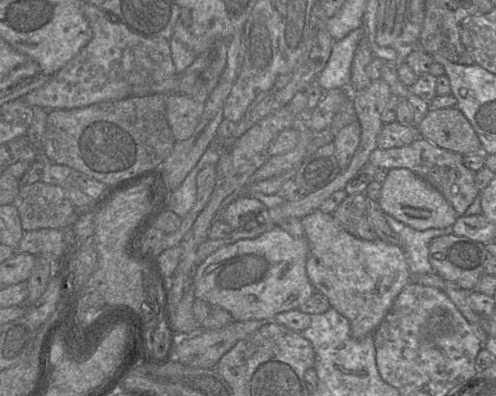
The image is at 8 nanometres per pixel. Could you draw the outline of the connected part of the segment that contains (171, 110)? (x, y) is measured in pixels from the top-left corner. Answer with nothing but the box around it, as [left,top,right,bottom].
[166,94,204,141]

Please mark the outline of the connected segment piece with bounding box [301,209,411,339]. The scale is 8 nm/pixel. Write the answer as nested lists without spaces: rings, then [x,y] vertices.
[[[319,209],[303,217],[301,222],[309,243],[306,273],[315,290],[349,320],[354,338],[373,334],[402,289],[411,282],[403,250],[379,238],[373,241],[356,238],[344,230],[332,214]]]

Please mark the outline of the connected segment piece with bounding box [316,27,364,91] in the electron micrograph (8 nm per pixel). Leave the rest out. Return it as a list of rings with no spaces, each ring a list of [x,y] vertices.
[[[360,27],[351,31],[345,38],[334,41],[329,60],[316,79],[316,84],[322,90],[349,89],[352,62],[363,38],[364,30]]]

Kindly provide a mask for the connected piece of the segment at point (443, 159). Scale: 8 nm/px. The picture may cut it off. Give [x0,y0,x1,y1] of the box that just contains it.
[368,137,480,216]

